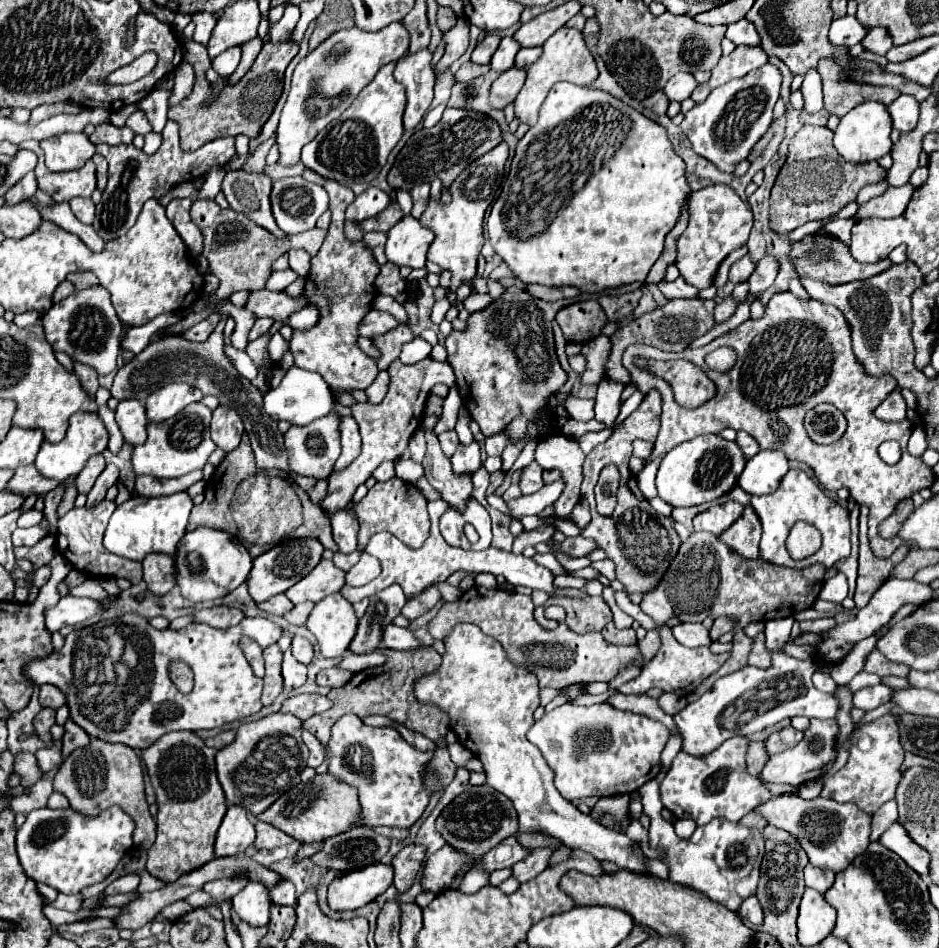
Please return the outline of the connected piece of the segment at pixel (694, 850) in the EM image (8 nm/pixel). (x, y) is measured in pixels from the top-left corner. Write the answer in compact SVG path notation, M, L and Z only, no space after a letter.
M656 780L646 782L638 792L642 796L644 814L650 818L650 828L648 828L650 846L666 850L664 862L670 868L670 882L702 892L712 902L724 904L732 912L738 910L742 900L756 894L758 876L760 876L758 856L764 844L764 836L760 830L746 828L742 824L734 824L722 818L714 818L706 826L698 826L692 838L682 840L682 838L676 838L672 824L668 824L668 820L660 816L662 802L660 802L660 792L658 792L658 782Z

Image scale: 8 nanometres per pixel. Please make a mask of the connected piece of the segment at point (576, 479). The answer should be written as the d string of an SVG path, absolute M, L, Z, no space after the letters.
M552 435L537 445L534 458L544 470L560 468L566 488L562 496L556 500L554 510L562 518L568 516L580 498L584 452L576 440L565 435Z

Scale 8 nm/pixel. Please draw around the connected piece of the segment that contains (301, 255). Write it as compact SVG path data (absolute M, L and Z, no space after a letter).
M290 250L288 256L290 256L290 268L296 274L308 274L308 270L310 270L310 254L308 252L304 252L304 250Z

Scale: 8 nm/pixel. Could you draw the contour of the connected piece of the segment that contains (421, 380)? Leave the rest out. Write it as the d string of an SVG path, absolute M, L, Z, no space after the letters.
M424 358L412 366L406 366L400 360L396 360L394 364L390 364L388 372L390 372L390 390L380 404L366 402L366 404L352 406L352 416L358 422L360 434L362 434L362 452L348 468L336 470L328 476L328 492L326 492L326 498L320 500L320 508L324 512L336 512L346 508L356 488L362 482L366 482L384 460L398 460L402 452L408 448L410 436L416 432L416 428L420 426L424 418L424 404L426 404L430 388L438 382L452 388L456 380L452 368L446 362L438 362L432 358Z

